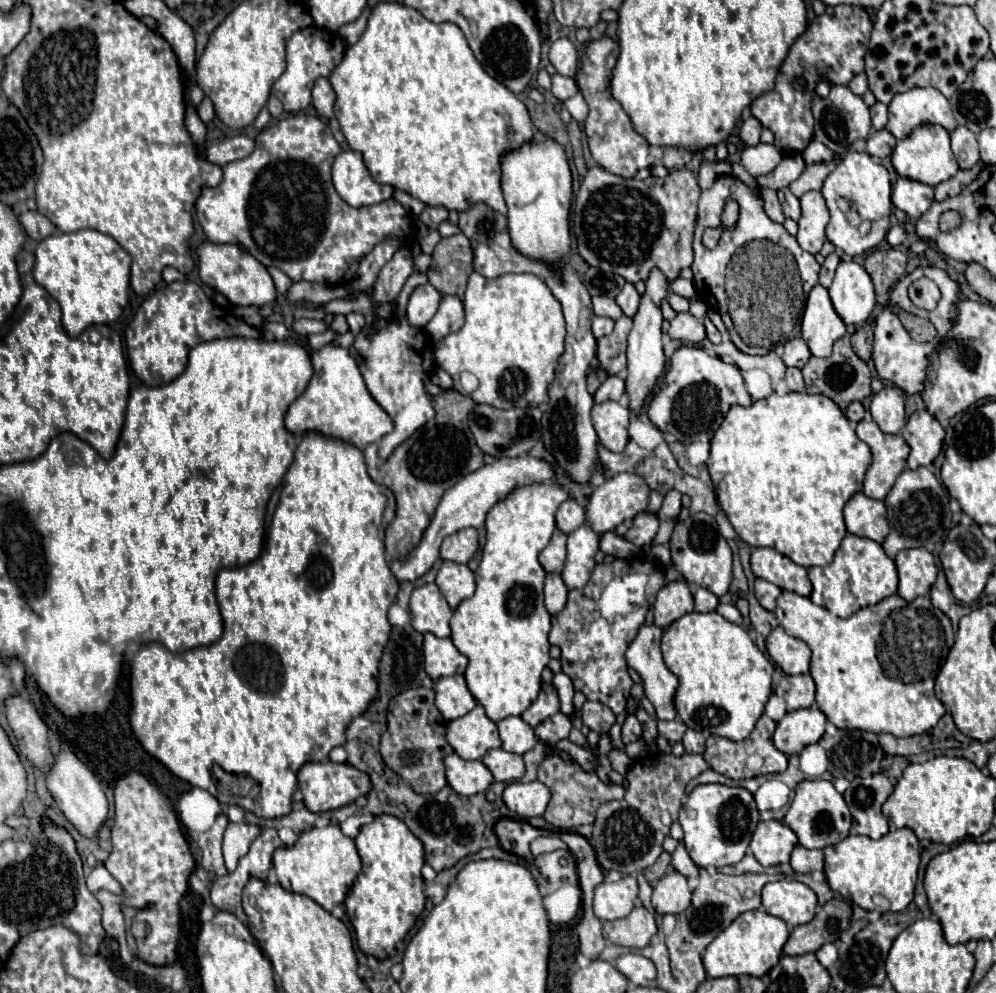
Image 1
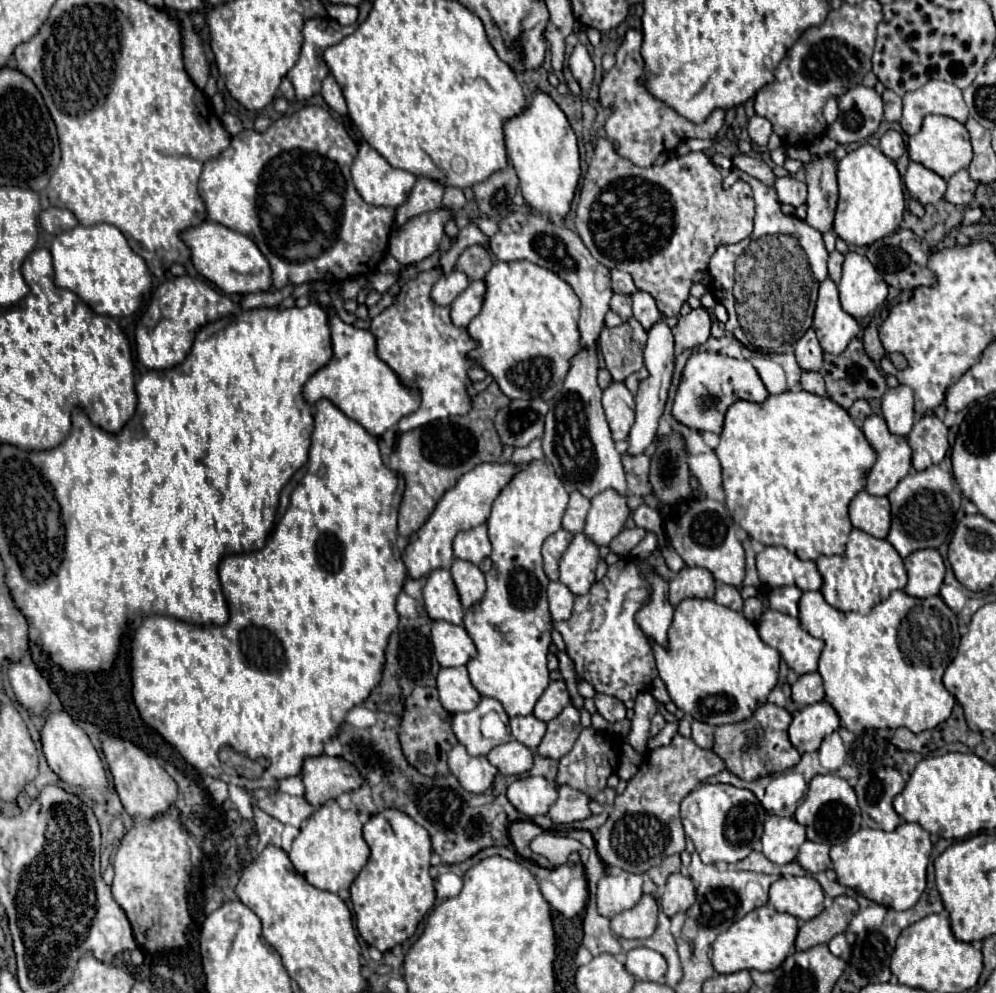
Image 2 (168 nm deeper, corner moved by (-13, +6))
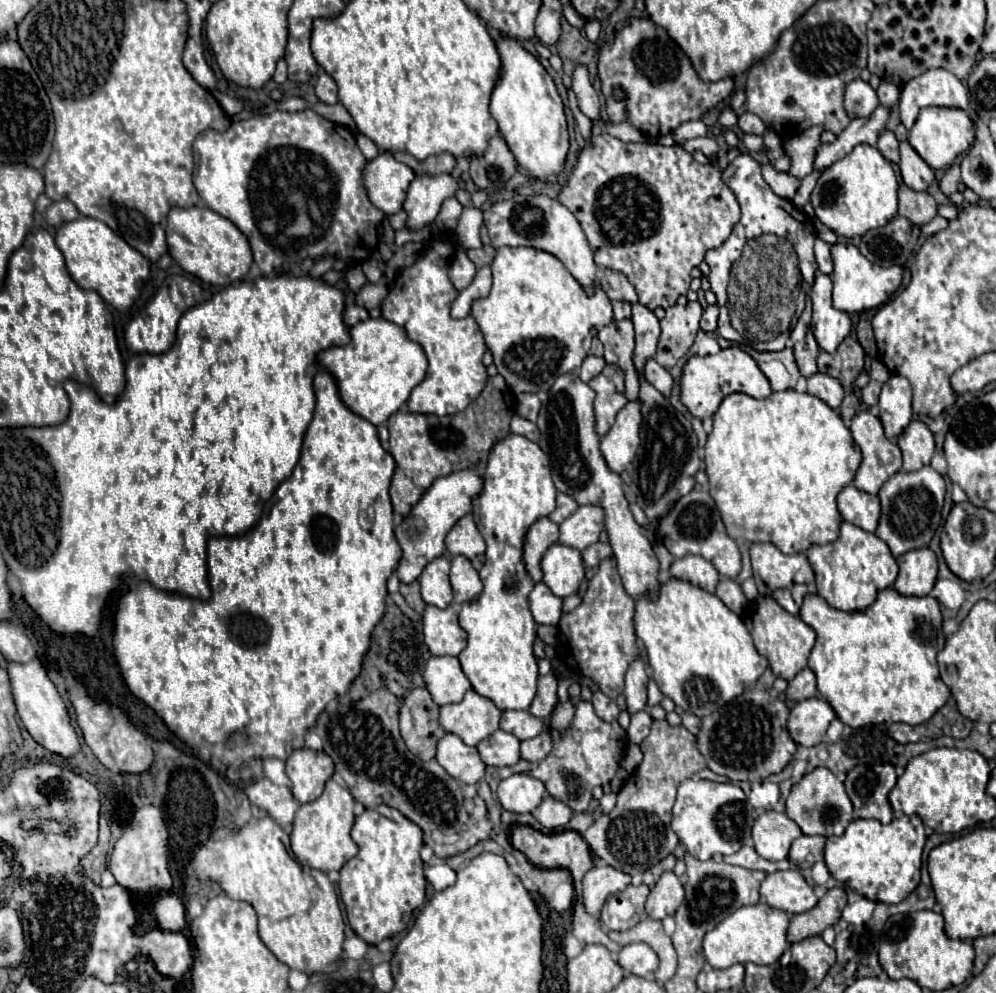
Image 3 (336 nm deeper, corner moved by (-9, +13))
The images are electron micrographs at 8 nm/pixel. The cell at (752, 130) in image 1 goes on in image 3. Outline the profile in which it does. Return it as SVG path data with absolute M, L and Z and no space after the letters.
M742 113L742 115L738 115L738 127L744 133L754 133L754 135L762 135L766 131L764 123L754 113Z

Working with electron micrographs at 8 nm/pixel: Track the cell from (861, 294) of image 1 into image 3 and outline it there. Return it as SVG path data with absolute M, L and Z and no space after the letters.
M834 243L832 245L832 259L834 259L834 307L846 313L860 313L866 309L874 309L884 305L890 295L898 289L902 283L902 267L878 267L876 263L870 263L854 245L848 243Z

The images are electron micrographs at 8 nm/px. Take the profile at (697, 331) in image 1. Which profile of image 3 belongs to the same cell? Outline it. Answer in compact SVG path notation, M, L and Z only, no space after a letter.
M698 301L688 305L672 305L666 309L666 315L660 321L662 335L656 353L656 361L662 367L674 367L678 359L688 353L700 329L700 317L702 307Z

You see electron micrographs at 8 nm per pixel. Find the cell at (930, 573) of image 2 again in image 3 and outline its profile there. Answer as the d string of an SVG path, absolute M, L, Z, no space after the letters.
M914 549L896 557L896 561L900 573L894 581L894 589L900 595L924 597L932 591L938 573L938 559L932 549Z

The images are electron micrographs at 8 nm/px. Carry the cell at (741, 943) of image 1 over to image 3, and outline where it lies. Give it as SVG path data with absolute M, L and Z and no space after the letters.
M760 901L756 905L740 907L738 911L734 911L726 919L722 919L710 933L704 935L702 951L704 951L706 961L714 969L726 969L734 963L772 965L788 949L786 931L788 931L788 915L780 909L770 907L764 901Z

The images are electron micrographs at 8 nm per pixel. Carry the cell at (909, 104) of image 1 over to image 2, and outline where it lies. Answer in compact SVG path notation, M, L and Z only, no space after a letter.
M930 80L922 88L904 94L904 114L900 118L900 126L908 136L920 130L922 120L928 114L950 116L964 124L968 108L962 98L962 90L942 80Z

